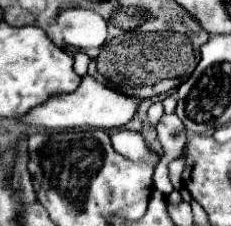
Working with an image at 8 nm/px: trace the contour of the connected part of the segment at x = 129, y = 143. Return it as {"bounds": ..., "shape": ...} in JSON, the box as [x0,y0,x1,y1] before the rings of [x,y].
{"bounds":[111,129,159,161],"shape":[[[121,129],[121,131],[115,131],[111,135],[111,141],[113,141],[113,147],[117,153],[125,155],[127,159],[133,159],[133,161],[159,161],[159,155],[155,153],[149,153],[141,133],[137,131],[129,131],[129,129]]]}

